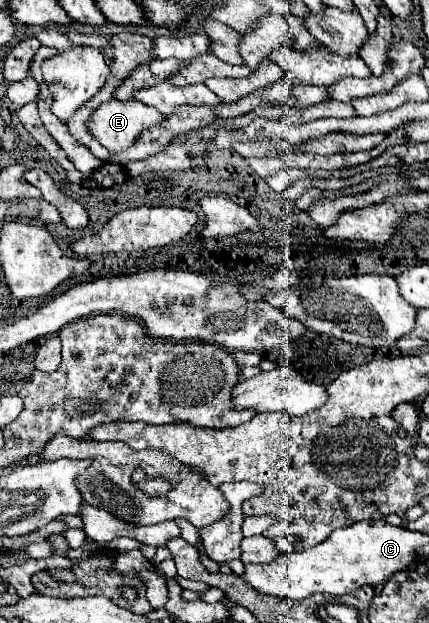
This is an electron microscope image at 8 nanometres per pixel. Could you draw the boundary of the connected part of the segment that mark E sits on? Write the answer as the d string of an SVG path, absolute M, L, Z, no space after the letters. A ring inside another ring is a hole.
M111 100L95 110L91 120L87 122L87 128L109 152L117 154L119 150L133 146L143 130L159 126L159 122L163 120L165 116L159 114L159 110L145 106L139 100Z

